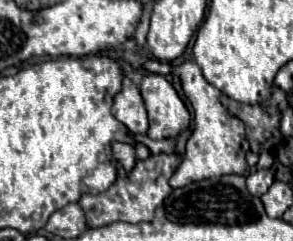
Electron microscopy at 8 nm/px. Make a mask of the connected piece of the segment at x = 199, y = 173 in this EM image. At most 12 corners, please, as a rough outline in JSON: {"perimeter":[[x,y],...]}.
{"perimeter":[[194,62],[178,66],[194,108],[186,158],[170,178],[248,174],[242,120]]}

